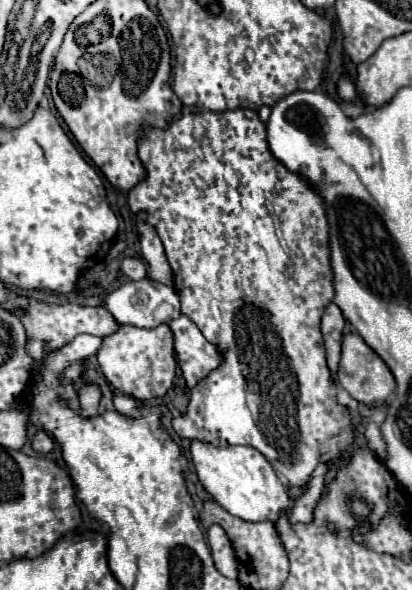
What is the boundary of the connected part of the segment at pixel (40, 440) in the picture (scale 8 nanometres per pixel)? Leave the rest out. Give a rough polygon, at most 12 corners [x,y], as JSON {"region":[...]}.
{"region":[[38,430],[32,438],[32,448],[46,454],[54,448],[52,436]]}

